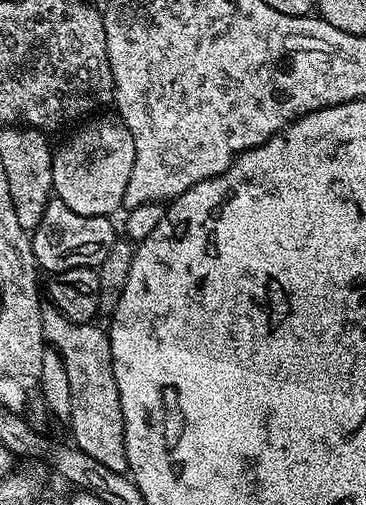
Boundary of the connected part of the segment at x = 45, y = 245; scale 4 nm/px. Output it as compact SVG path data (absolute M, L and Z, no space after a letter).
M55 198L49 200L42 222L38 222L35 232L31 233L32 249L37 265L45 273L51 274L71 268L94 268L106 258L110 246L118 239L118 228L107 216L87 216L74 214L66 202Z

